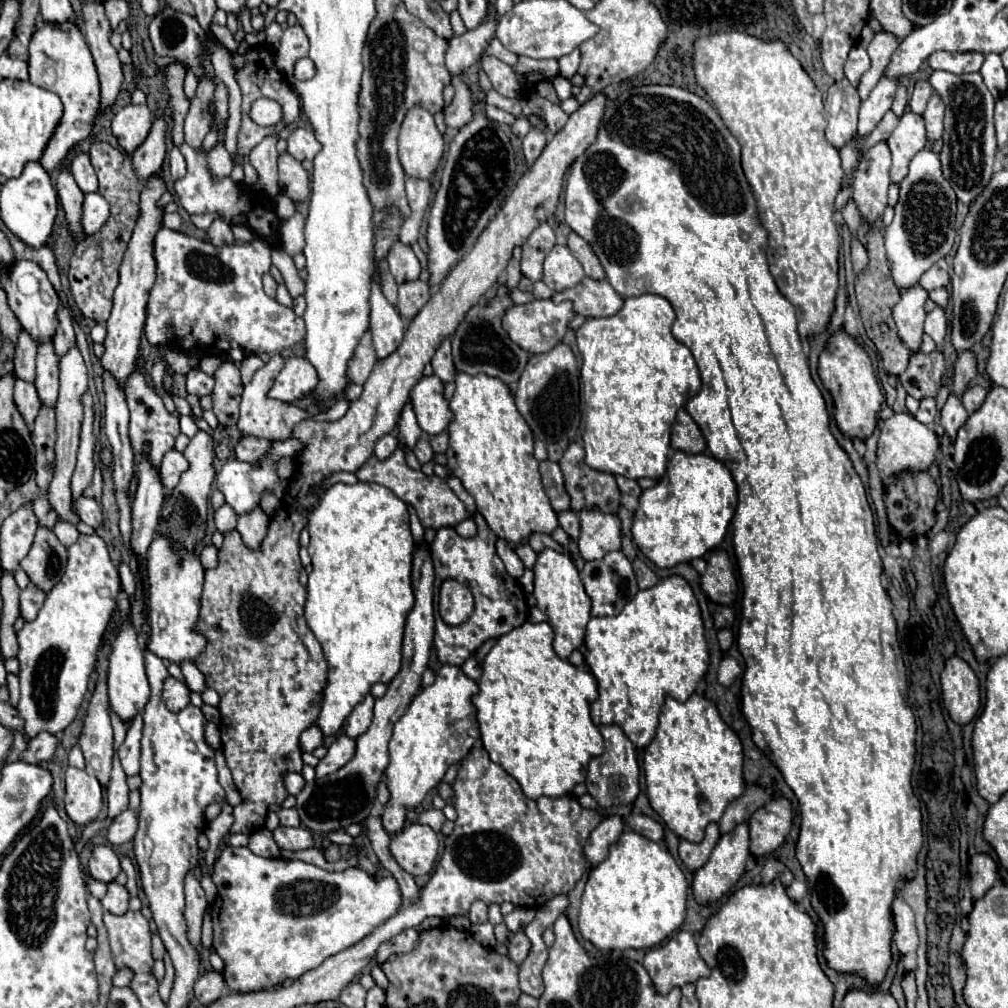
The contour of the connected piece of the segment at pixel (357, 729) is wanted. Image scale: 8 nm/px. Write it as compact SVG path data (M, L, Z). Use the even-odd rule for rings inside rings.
M367 694L365 700L353 708L353 712L349 714L349 718L345 720L345 726L343 726L345 734L349 734L351 738L357 738L369 728L371 718L373 718L373 702L375 702L375 698L371 694Z

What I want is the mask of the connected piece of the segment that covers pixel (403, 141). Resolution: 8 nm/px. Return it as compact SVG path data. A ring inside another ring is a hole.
M413 108L399 132L399 162L409 178L429 180L443 156L443 136L425 108Z

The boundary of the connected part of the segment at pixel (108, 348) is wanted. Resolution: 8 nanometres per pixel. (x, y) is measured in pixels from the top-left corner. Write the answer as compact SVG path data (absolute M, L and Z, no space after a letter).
M153 176L145 182L145 188L141 190L141 214L137 220L137 226L133 230L133 238L129 242L129 248L125 252L121 270L119 270L119 286L113 296L113 310L107 320L107 336L105 336L105 352L101 356L101 366L113 374L113 378L123 388L129 374L135 370L135 362L139 356L139 340L145 324L145 306L149 290L155 282L155 258L153 258L153 238L155 232L163 226L161 218L163 212L157 208L159 196L165 192L165 184L161 176Z

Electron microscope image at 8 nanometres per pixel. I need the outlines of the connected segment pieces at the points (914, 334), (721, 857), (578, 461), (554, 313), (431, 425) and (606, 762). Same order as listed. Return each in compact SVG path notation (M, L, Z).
M913 286L901 294L901 300L893 306L893 320L897 324L897 336L901 342L917 354L921 348L923 320L925 320L925 300L927 292L921 286Z
M741 824L733 832L721 836L715 850L711 852L709 862L701 870L695 872L695 880L693 880L695 902L701 906L707 906L707 904L721 900L737 884L737 880L745 872L747 858L749 858L749 828L747 828L747 824Z
M571 444L559 460L565 478L565 490L571 498L571 510L599 510L603 514L617 514L621 492L617 488L615 476L589 470L583 456L583 446Z
M533 300L523 306L507 308L501 324L503 324L503 330L509 334L509 338L517 346L521 346L525 352L541 354L541 352L549 352L553 346L557 346L561 342L561 338L567 332L567 324L573 316L575 316L575 312L573 312L571 302L553 304L551 300Z
M425 376L417 382L411 390L411 404L421 430L429 436L445 432L453 420L449 400L445 398L445 384L437 376Z
M601 726L601 736L605 740L605 752L591 760L589 770L587 770L587 792L595 798L595 802L601 808L613 808L613 806L623 806L623 804L633 804L633 800L639 794L639 764L635 758L635 748L625 738L619 726Z

